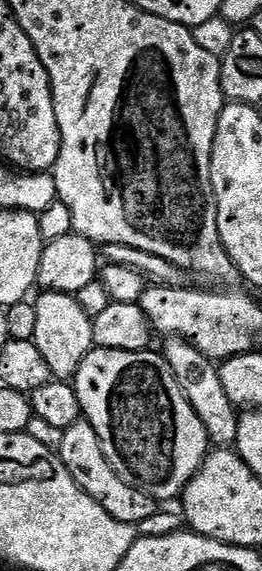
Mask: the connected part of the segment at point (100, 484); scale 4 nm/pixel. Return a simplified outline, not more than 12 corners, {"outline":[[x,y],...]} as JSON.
{"outline":[[89,422],[58,451],[74,484],[114,520],[139,527],[155,498],[114,472]]}

